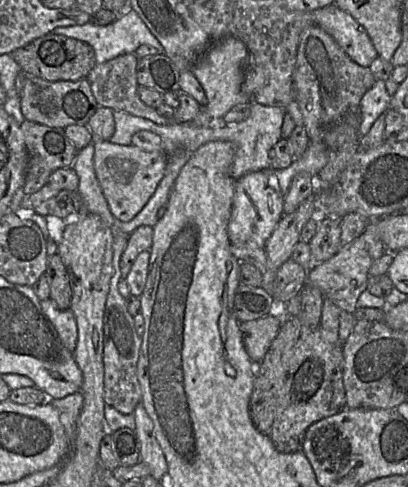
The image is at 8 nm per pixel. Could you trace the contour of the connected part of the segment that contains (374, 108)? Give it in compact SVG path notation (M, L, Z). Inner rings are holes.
M377 80L361 99L359 140L368 134L376 119L390 108L391 96L383 80Z

